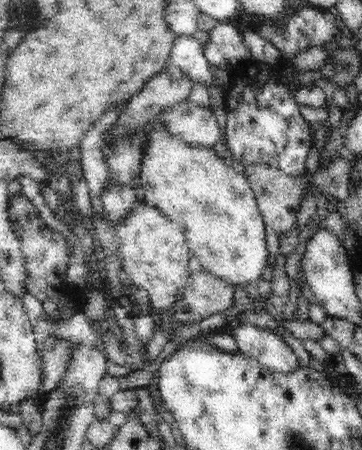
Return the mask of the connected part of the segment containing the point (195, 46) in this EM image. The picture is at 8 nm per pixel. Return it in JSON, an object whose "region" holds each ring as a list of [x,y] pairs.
{"region":[[[188,35],[176,37],[168,62],[180,68],[194,83],[222,85],[212,73],[212,66],[206,60],[205,45]]]}

